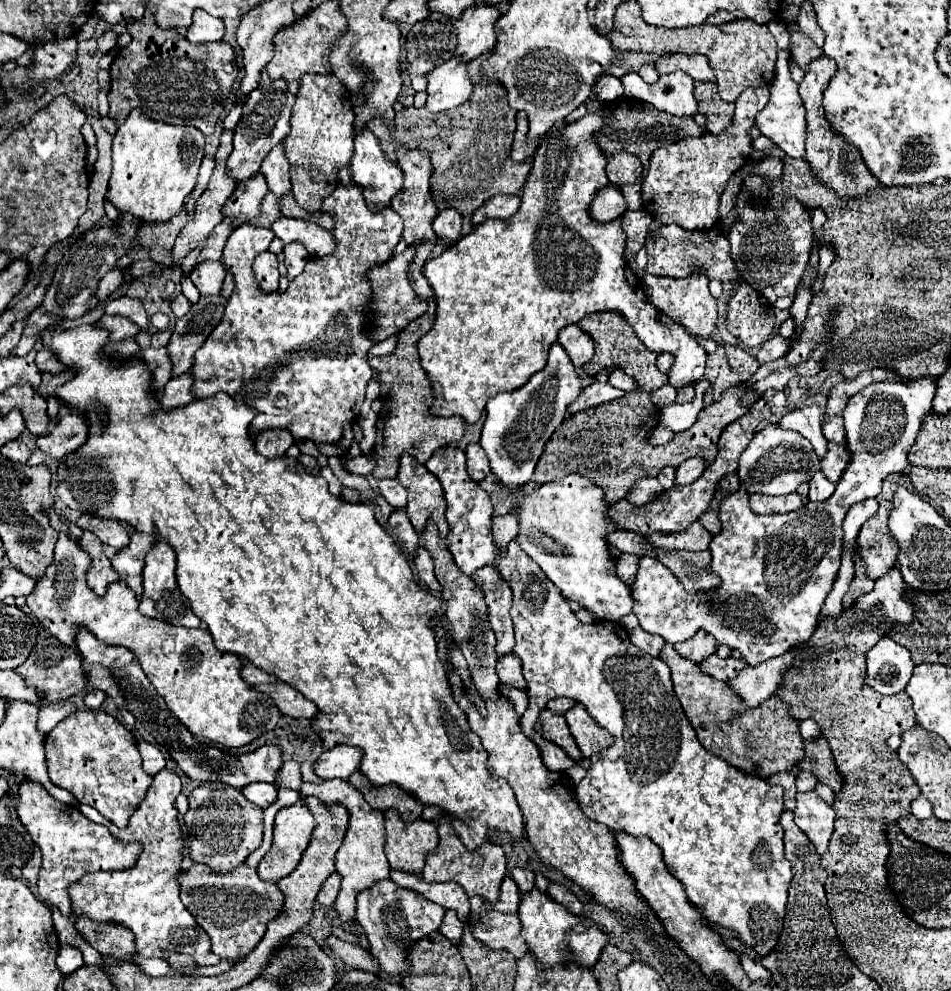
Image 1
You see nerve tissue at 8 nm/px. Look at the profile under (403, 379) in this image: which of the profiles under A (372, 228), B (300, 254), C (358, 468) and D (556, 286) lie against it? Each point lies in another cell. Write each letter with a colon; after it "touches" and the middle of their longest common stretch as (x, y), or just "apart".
A: touches (371, 368)
B: apart
C: touches (373, 461)
D: touches (430, 381)

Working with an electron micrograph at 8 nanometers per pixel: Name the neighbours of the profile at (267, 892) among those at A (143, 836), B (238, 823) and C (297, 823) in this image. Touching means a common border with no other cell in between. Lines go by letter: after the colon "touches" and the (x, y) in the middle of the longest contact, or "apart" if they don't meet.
A: touches (194, 917)
B: touches (215, 870)
C: touches (264, 880)

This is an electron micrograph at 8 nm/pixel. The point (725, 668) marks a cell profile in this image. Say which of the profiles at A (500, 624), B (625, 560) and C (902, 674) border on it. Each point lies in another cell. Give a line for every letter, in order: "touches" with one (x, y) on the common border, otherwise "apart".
A: apart
B: apart
C: apart

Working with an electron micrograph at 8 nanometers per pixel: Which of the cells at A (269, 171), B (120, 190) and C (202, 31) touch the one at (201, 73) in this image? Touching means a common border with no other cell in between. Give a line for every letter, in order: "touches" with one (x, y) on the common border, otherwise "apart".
A: apart
B: touches (162, 121)
C: touches (201, 43)

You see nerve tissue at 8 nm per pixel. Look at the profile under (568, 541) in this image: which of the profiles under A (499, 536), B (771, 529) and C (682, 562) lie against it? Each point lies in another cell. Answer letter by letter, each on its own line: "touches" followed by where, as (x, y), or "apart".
A: touches (518, 523)
B: touches (632, 600)
C: apart

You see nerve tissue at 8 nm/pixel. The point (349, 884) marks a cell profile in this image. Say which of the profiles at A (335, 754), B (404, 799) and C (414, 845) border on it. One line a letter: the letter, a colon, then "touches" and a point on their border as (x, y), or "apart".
A: touches (335, 778)
B: touches (362, 797)
C: touches (383, 843)

